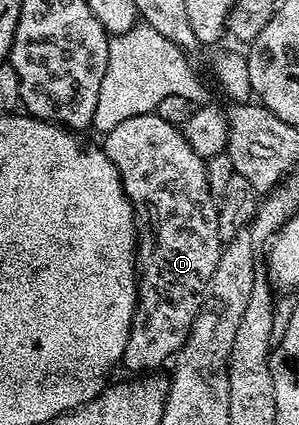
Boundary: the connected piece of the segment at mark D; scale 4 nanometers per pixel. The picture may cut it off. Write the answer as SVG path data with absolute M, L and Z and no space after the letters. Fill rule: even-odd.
M156 112L134 115L133 118L125 119L119 123L113 130L105 132L102 139L102 148L104 154L110 159L110 163L114 163L114 167L118 171L118 175L122 179L122 187L124 194L128 196L128 201L132 205L132 210L136 216L136 240L138 242L138 264L136 267L136 276L138 284L136 287L136 310L132 316L132 326L130 327L130 339L126 339L126 351L124 352L123 368L133 369L131 372L136 375L144 375L149 371L156 371L159 365L164 365L173 360L180 348L186 343L188 332L192 330L194 319L198 315L198 311L204 302L204 296L208 294L208 284L214 275L214 267L218 267L218 259L220 258L220 250L222 242L218 235L218 208L217 198L212 196L210 187L208 186L208 176L206 175L205 158L199 157L194 151L194 147L190 147L190 143L184 138L183 132L177 126L166 123L166 119L162 119Z

